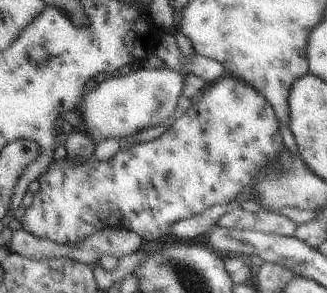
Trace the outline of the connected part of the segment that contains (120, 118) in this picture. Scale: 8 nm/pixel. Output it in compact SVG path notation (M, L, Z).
M167 66L159 70L133 69L125 76L118 73L109 76L108 80L86 92L83 102L77 106L82 110L83 120L79 126L73 127L73 132L86 131L97 144L105 138L131 136L139 130L164 124L165 119L179 113L178 101L184 82L183 75Z

